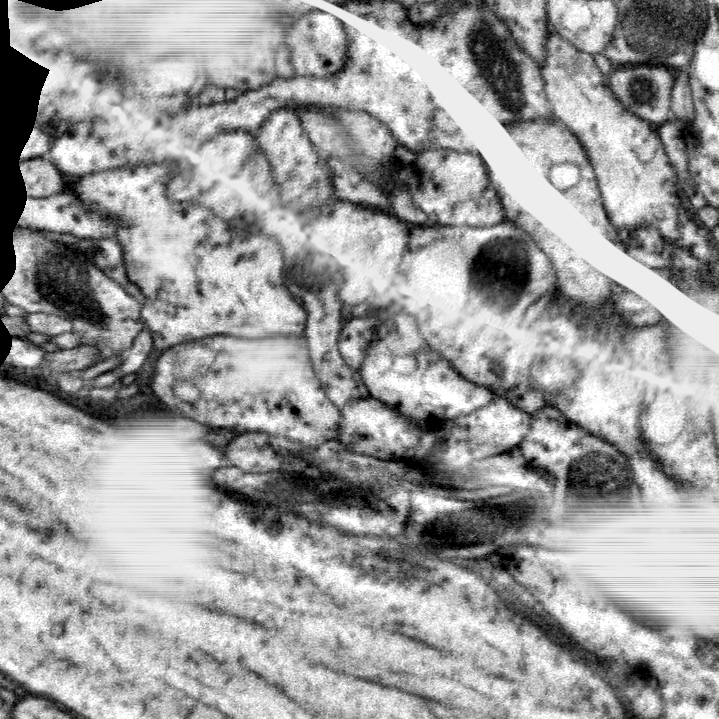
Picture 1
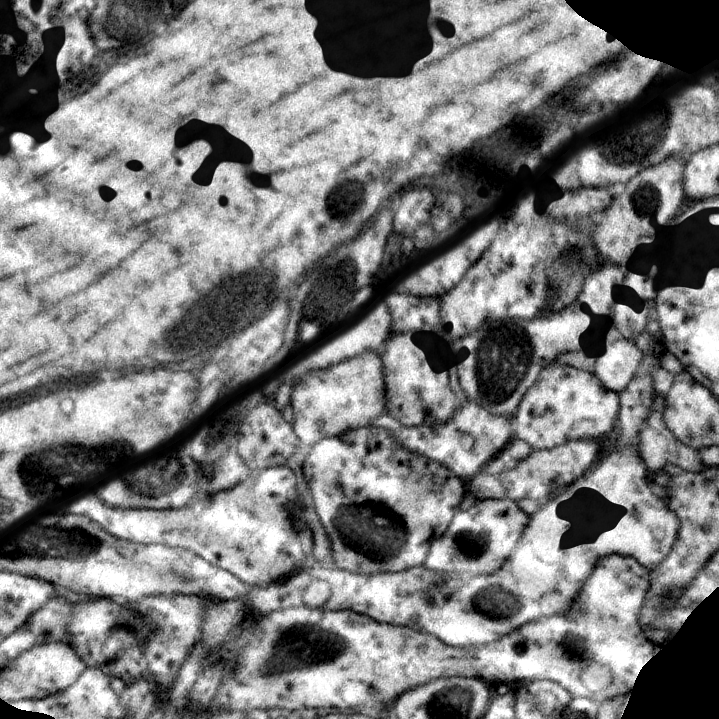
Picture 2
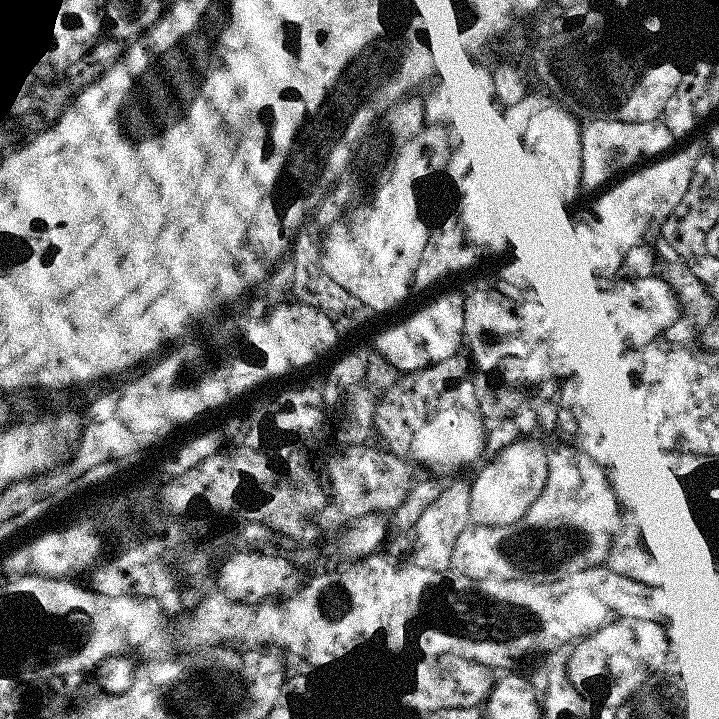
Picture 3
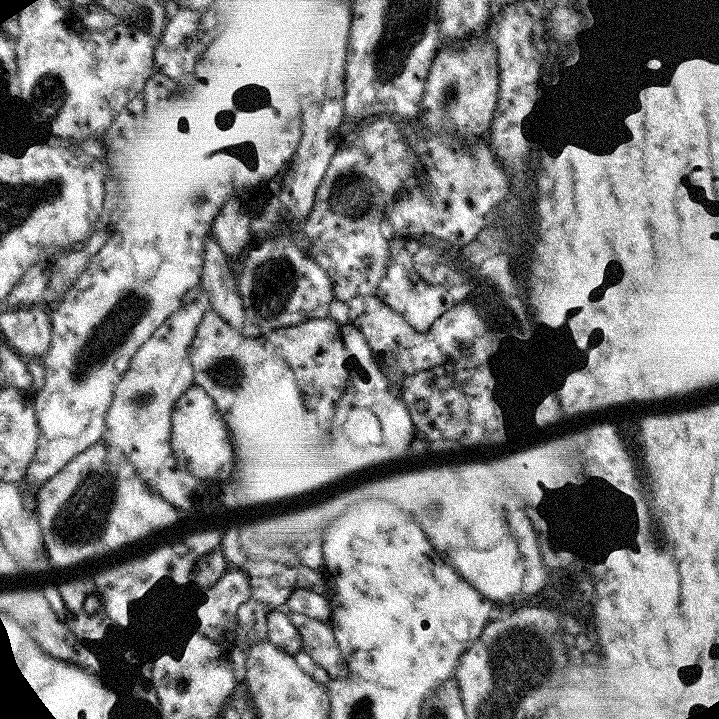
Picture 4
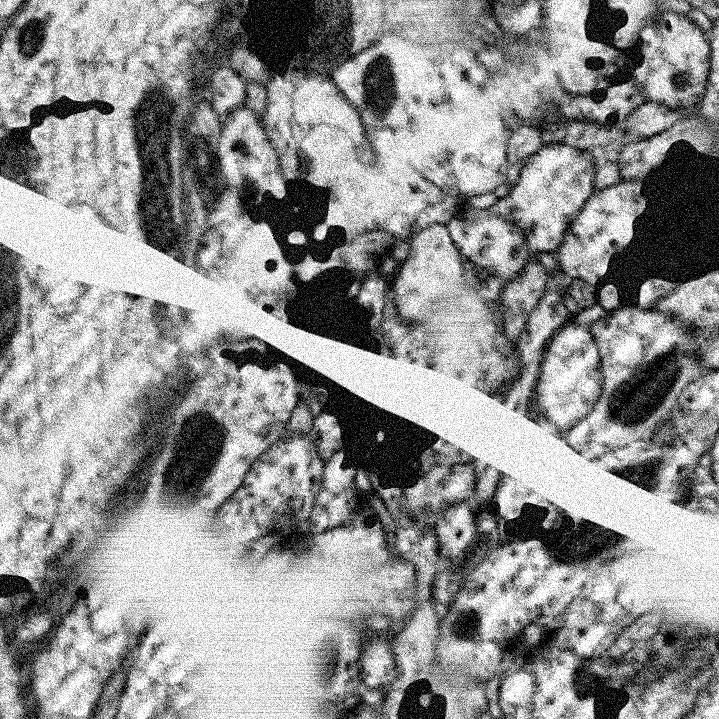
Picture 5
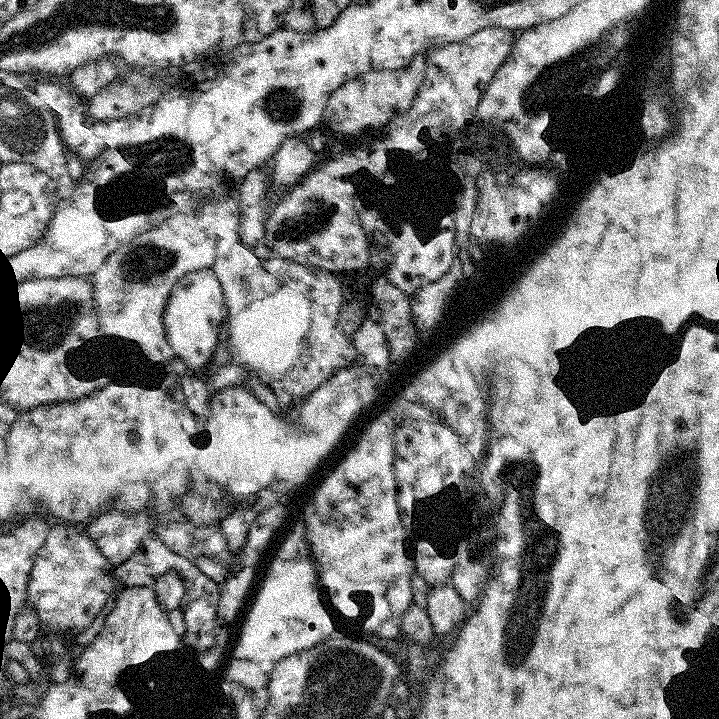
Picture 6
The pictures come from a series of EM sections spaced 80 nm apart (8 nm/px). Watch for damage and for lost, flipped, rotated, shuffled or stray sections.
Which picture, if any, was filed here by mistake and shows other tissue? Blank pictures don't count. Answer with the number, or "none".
none

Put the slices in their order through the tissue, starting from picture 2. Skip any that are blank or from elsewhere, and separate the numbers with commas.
2, 1, 4, 6, 3, 5

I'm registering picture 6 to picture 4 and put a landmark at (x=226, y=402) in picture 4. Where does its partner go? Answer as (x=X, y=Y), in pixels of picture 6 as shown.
(x=229, y=308)

